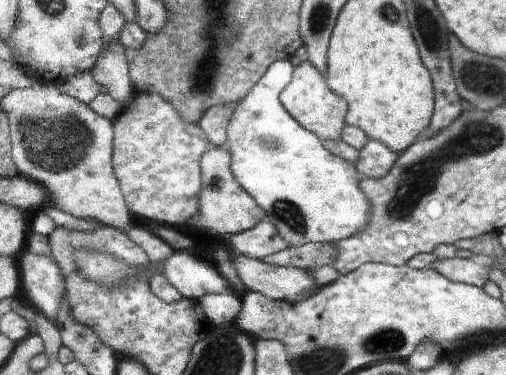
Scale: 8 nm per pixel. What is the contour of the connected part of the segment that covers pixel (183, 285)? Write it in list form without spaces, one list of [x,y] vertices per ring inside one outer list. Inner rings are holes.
[[[174,251],[171,258],[160,263],[169,282],[183,297],[200,299],[203,295],[235,293],[228,280],[207,262],[189,252]]]

